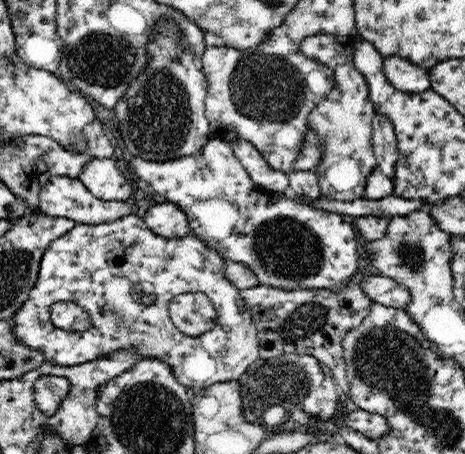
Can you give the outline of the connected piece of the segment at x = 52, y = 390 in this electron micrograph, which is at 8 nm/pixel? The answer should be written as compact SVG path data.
M47 375L34 382L34 401L37 408L47 417L59 408L60 402L69 392L70 382L67 378Z

